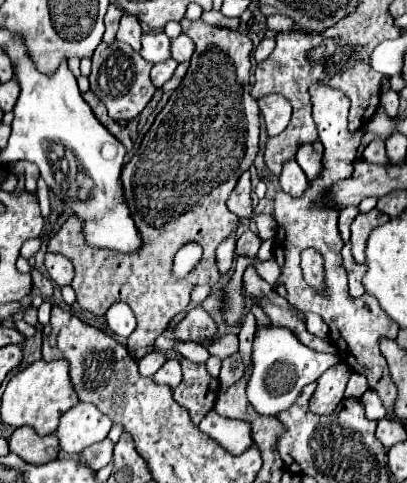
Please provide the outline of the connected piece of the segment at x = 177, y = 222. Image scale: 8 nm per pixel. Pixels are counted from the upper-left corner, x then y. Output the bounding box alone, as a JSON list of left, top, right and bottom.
[47,19,259,359]

